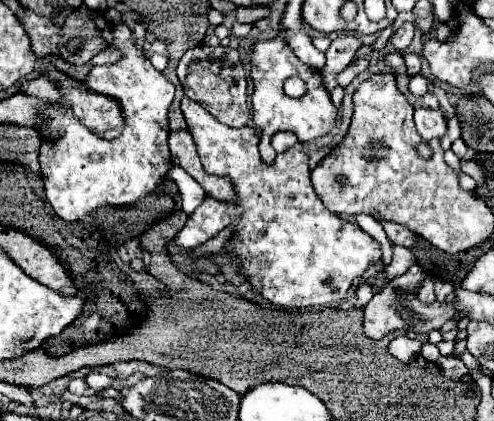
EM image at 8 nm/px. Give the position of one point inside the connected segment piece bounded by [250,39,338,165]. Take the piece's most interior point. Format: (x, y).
(272, 61)

